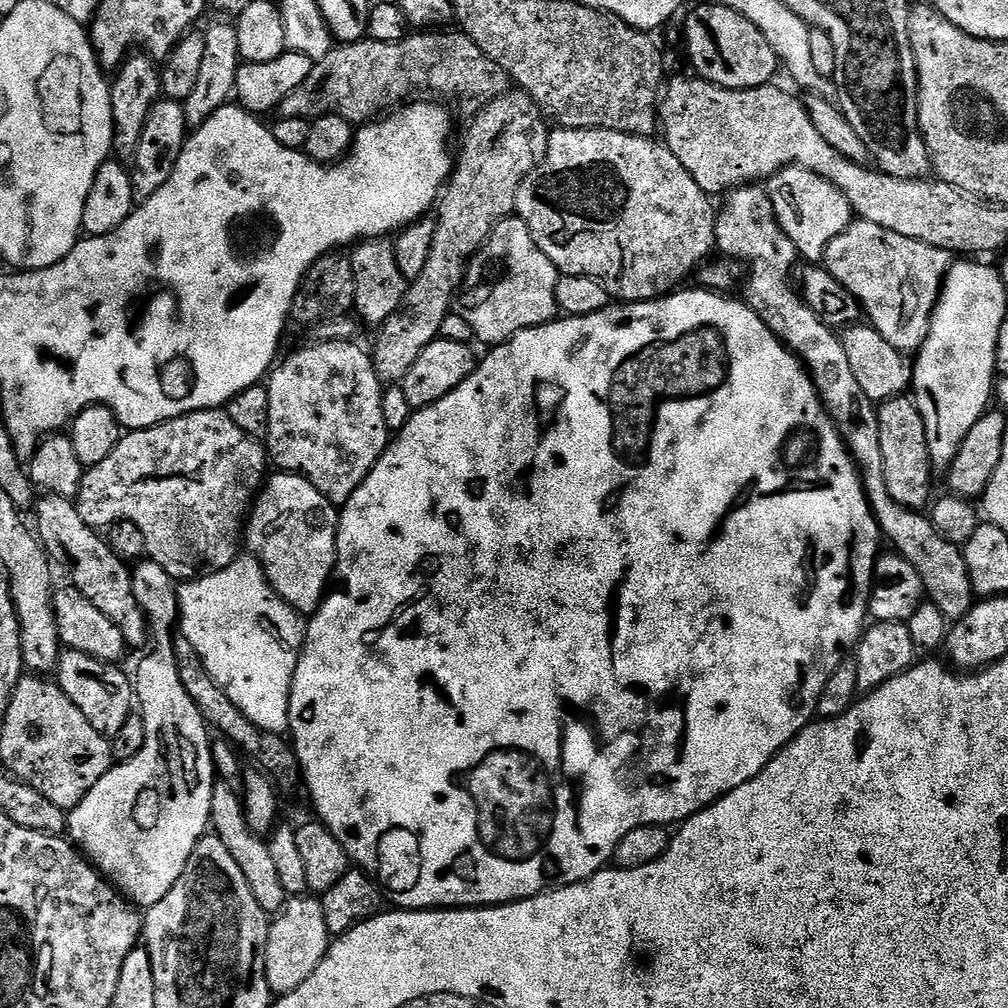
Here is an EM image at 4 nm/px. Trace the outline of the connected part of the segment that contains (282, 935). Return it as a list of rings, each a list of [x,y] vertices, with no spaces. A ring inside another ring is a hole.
[[[308,894],[289,899],[279,915],[271,921],[268,929],[268,945],[264,959],[268,989],[277,997],[298,990],[298,986],[302,986],[302,982],[306,982],[306,978],[314,974],[314,970],[328,953],[329,943],[330,937],[320,900]]]

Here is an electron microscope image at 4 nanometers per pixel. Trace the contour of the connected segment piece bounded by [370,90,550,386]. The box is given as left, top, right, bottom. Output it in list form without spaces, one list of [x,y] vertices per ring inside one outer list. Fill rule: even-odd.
[[[506,90],[475,113],[473,120],[476,121],[468,128],[464,149],[461,150],[460,156],[458,152],[452,175],[438,200],[438,211],[434,216],[434,246],[430,246],[430,258],[426,258],[426,270],[422,270],[422,274],[418,274],[418,278],[409,283],[404,304],[386,323],[379,325],[380,337],[376,340],[376,349],[371,349],[370,352],[376,373],[388,386],[396,386],[403,382],[410,366],[414,366],[418,354],[422,354],[422,350],[426,350],[426,346],[430,346],[430,342],[434,342],[440,336],[442,322],[457,299],[464,283],[464,273],[468,271],[472,257],[488,241],[498,222],[507,220],[515,213],[518,186],[522,186],[522,182],[539,166],[542,158],[546,158],[550,124],[528,92]]]

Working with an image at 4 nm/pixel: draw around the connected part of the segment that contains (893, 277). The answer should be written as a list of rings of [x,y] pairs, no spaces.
[[[856,218],[848,225],[830,246],[826,246],[823,267],[827,268],[839,284],[846,289],[848,295],[858,301],[867,323],[890,342],[900,352],[915,354],[919,352],[922,342],[928,333],[932,321],[932,312],[940,301],[940,289],[944,286],[944,278],[954,263],[953,253],[930,246],[914,238],[902,238],[902,234],[894,234],[894,230],[882,230],[882,226],[874,226],[874,222]]]

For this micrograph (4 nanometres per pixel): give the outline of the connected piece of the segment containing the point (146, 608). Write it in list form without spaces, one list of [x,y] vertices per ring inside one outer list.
[[[147,558],[141,559],[135,567],[131,569],[134,598],[138,598],[138,606],[142,606],[144,616],[148,619],[148,631],[151,639],[154,641],[150,650],[143,653],[143,655],[145,655],[144,661],[137,666],[136,676],[134,672],[134,700],[138,705],[138,715],[143,718],[144,725],[146,726],[146,742],[142,746],[142,750],[138,750],[138,754],[134,758],[117,763],[112,767],[98,782],[98,786],[94,786],[90,790],[90,794],[86,794],[86,798],[82,798],[80,805],[68,812],[67,835],[70,837],[71,843],[75,845],[133,905],[147,910],[153,908],[158,902],[162,902],[162,898],[166,898],[166,894],[172,889],[174,882],[178,882],[178,878],[182,878],[182,870],[186,870],[186,862],[190,858],[190,854],[194,854],[194,846],[198,846],[198,842],[209,831],[212,818],[210,814],[210,802],[212,801],[214,786],[218,783],[218,777],[216,774],[216,763],[212,761],[212,744],[210,743],[210,739],[208,740],[210,729],[208,725],[205,724],[202,714],[198,710],[198,706],[194,706],[194,698],[190,698],[190,694],[186,694],[186,686],[182,686],[179,664],[175,660],[175,652],[172,649],[172,643],[174,641],[172,628],[174,632],[180,618],[180,598],[178,595],[177,581],[173,580],[170,574],[166,574],[166,570],[162,570],[162,566],[158,566],[153,560]]]

